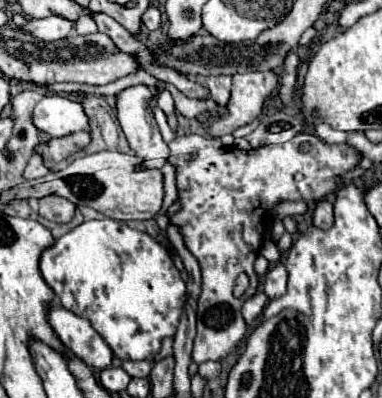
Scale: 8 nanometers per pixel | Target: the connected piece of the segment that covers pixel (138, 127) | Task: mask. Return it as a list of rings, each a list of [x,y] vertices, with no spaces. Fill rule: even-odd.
[[[144,84],[132,86],[122,90],[116,98],[118,98],[118,122],[122,126],[122,132],[128,138],[128,144],[132,148],[132,152],[142,160],[140,168],[152,170],[152,168],[162,168],[168,160],[168,144],[162,140],[158,124],[152,116],[152,108],[150,108],[150,90]]]

